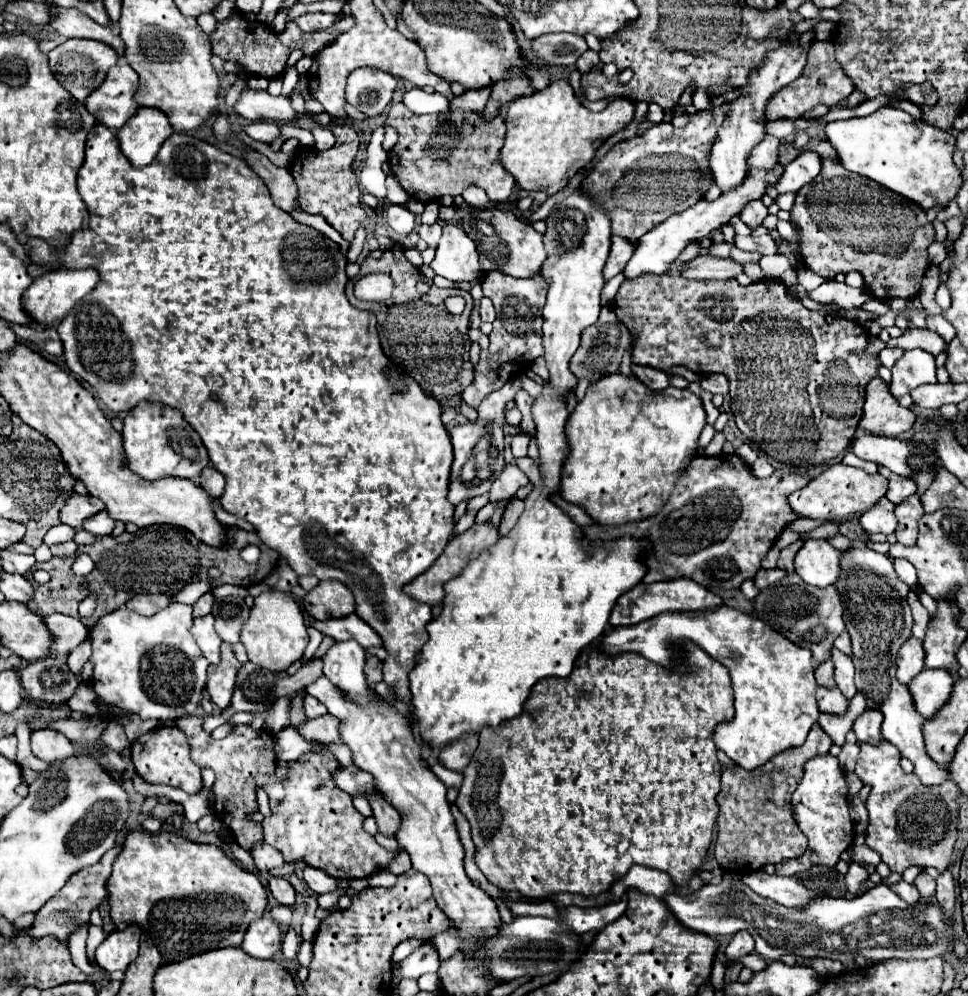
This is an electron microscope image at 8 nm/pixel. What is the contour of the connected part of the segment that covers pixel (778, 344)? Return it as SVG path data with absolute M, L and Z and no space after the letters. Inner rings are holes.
M698 241L690 243L690 247L682 251L666 275L642 275L642 279L630 279L630 283L624 281L620 285L614 297L614 313L628 327L628 331L636 335L632 343L632 363L660 371L682 365L698 375L722 373L730 381L732 411L738 429L764 455L778 463L802 469L834 463L856 433L858 419L862 417L864 387L872 377L876 377L876 357L854 355L864 351L868 331L856 321L836 319L828 323L826 317L836 315L834 309L810 311L788 293L786 285L778 281L758 281L748 287L740 287L736 279L686 279L682 271L688 261L698 257L700 249L702 247ZM710 329L724 333L720 349L710 349L702 343L700 335Z

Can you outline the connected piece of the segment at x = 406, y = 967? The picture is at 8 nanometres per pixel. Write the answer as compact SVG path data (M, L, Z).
M424 943L410 957L406 957L394 971L400 975L400 979L418 979L424 973L436 973L438 967L440 961L438 961L438 953L434 951L434 945Z

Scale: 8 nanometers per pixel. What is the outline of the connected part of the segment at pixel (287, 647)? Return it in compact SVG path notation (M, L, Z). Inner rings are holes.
M264 591L254 599L250 617L242 627L240 641L244 643L250 661L268 669L268 671L286 671L290 663L302 659L302 653L308 645L306 621L300 603L282 591Z

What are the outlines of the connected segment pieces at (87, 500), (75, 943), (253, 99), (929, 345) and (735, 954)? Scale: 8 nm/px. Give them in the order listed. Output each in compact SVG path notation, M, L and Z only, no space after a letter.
M74 495L66 501L66 505L62 507L60 511L60 521L74 527L74 529L80 529L82 523L96 515L98 511L104 509L104 503L92 495Z
M82 927L82 931L74 933L70 937L68 949L72 953L72 961L86 973L86 975L94 975L94 967L88 963L86 959L86 935L88 935L88 927Z
M246 89L240 101L234 105L236 113L250 121L270 121L276 125L298 123L300 113L294 111L292 103L284 95L270 95L268 91L250 91Z
M912 328L906 329L898 339L890 339L886 343L887 348L902 347L902 349L924 349L938 357L946 349L946 341L933 331L928 329Z
M738 931L726 947L726 957L728 959L740 959L740 957L752 953L752 951L754 951L752 935L748 931Z

